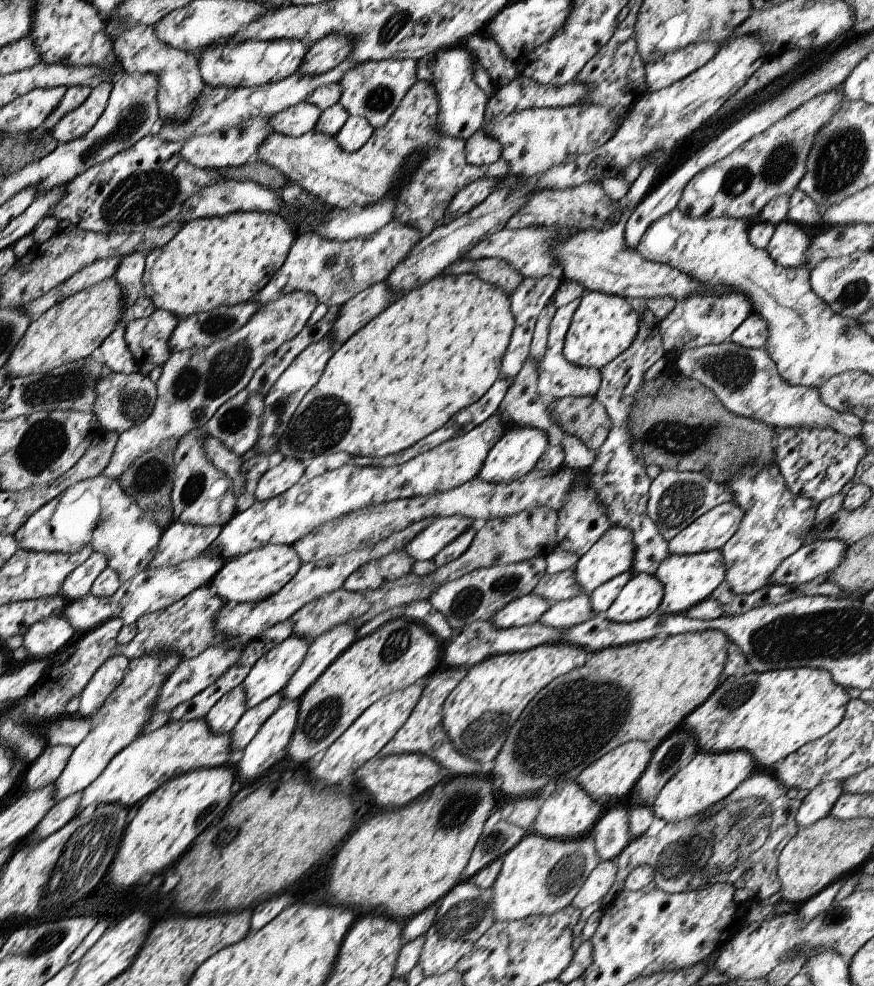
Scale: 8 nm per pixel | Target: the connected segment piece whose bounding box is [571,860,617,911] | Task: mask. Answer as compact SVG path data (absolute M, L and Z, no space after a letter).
M616 860L600 861L574 897L571 905L583 911L609 893L617 875Z

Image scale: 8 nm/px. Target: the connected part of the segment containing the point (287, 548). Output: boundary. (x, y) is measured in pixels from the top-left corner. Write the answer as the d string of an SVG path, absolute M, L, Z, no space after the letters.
M270 544L226 561L211 580L212 594L217 594L228 604L255 603L267 599L284 588L298 572L303 562L292 545Z

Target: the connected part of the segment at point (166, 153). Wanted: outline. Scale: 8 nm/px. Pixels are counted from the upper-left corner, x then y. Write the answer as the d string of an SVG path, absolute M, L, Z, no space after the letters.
M154 131L148 137L141 138L134 146L131 146L129 149L123 150L118 154L115 154L110 160L101 162L100 164L94 165L92 168L86 170L82 174L79 174L74 180L71 180L63 190L62 198L58 201L58 204L55 204L53 207L50 207L50 210L47 212L47 216L52 216L56 218L58 222L66 219L70 221L75 228L80 230L91 231L94 233L129 233L134 231L143 231L151 228L160 228L165 224L168 224L174 219L179 219L180 211L182 208L182 203L191 195L194 194L197 190L200 190L203 186L208 186L210 183L215 183L216 181L224 180L224 178L217 173L215 169L201 169L193 164L190 164L182 155L181 155L182 145L178 143L171 143L170 141L165 141L159 138L157 132Z

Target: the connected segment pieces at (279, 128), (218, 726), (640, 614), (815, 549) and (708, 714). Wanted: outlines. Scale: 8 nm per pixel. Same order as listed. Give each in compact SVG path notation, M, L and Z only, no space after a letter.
M302 101L276 113L270 119L270 124L276 133L299 137L315 127L321 114L322 111L318 106Z
M240 683L214 704L205 716L211 731L230 733L247 711L245 686Z
M637 573L604 613L612 622L631 623L654 613L663 598L662 583L655 575Z
M820 538L803 546L781 562L772 584L799 585L836 568L845 557L847 544L842 539Z
M796 667L745 674L740 678L727 678L682 723L697 738L698 751L713 753L745 750L753 759L773 768L775 762L785 759L806 743L818 740L842 722L850 700L847 689L834 682L831 674L814 667Z

